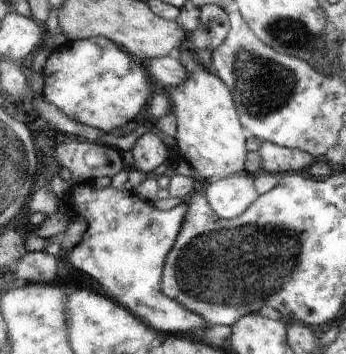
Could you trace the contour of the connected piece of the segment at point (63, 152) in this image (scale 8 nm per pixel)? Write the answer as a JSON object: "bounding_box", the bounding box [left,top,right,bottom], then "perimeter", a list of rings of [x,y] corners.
{"bounding_box":[57,141,124,185],"perimeter":[[[66,141],[57,147],[60,165],[70,171],[74,185],[89,183],[96,177],[111,177],[124,169],[122,152],[117,148],[98,145],[97,142]]]}

